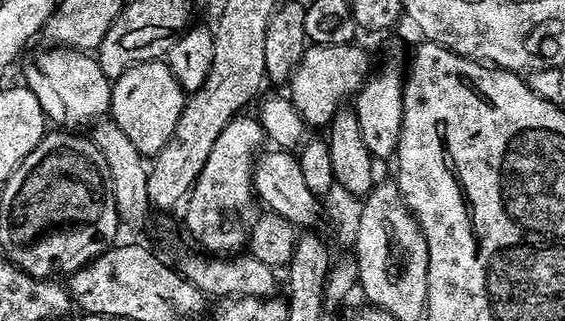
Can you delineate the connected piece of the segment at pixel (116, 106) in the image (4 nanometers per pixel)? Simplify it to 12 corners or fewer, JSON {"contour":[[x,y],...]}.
{"contour":[[165,60],[113,78],[109,116],[162,150],[187,94]]}

